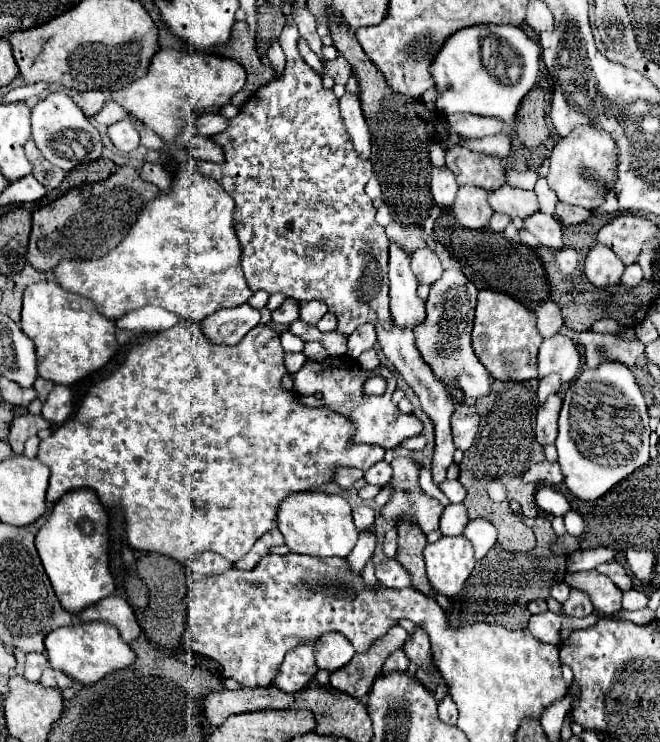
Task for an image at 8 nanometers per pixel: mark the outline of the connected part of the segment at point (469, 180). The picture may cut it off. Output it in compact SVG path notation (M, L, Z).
M465 146L447 150L447 168L455 174L459 186L475 184L485 190L495 190L505 184L505 166L497 156L473 152Z

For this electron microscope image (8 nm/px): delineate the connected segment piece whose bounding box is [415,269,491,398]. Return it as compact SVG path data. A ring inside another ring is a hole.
M444 270L443 276L431 286L427 300L427 320L415 328L415 340L423 360L433 368L437 378L443 378L443 382L451 384L451 380L457 380L467 398L479 398L491 390L491 376L471 348L475 304L475 284L467 280L462 270Z

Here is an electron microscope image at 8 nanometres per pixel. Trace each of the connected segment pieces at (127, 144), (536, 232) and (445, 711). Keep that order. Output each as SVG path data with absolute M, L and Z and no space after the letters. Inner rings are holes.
M119 120L107 130L111 142L121 152L133 152L139 146L139 132L131 120Z
M537 212L529 218L525 218L523 224L533 236L537 236L541 246L555 248L555 250L563 248L563 230L561 230L561 224L553 216Z
M451 696L443 698L443 702L439 704L439 720L445 722L445 724L449 724L449 726L457 724L457 706L451 700Z

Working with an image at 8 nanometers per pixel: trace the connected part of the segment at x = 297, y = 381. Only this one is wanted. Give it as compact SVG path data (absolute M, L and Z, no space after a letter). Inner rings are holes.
M337 356L337 358L325 358L323 362L311 362L307 360L303 368L293 374L293 392L301 396L311 396L311 394L321 394L323 396L323 406L327 406L333 412L339 412L347 416L355 424L355 436L351 442L367 442L367 444L379 444L383 448L395 448L399 446L405 438L417 436L423 430L423 424L419 422L417 416L413 414L401 414L397 406L391 402L391 394L395 390L397 382L391 370L385 366L379 366L371 372L365 372L357 366L355 360L347 356ZM369 376L383 376L387 382L387 390L383 396L367 396L363 394L363 384Z

